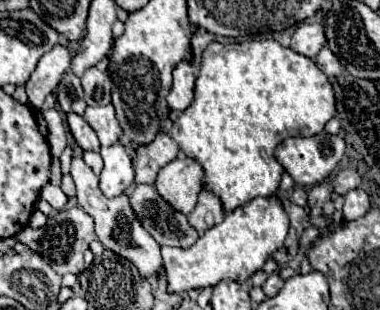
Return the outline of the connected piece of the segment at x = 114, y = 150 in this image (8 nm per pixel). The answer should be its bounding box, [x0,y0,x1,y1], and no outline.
[99,145,133,197]

